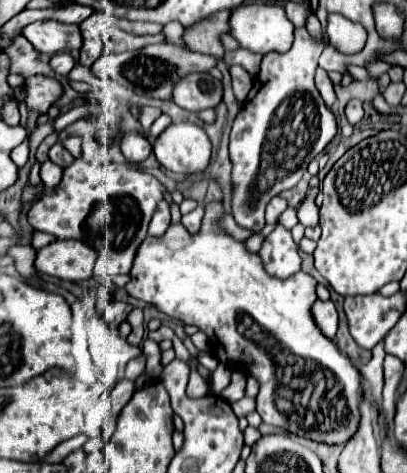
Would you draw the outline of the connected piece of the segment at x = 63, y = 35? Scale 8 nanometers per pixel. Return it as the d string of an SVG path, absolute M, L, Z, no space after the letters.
M54 19L46 21L34 21L22 29L22 35L34 45L40 53L62 53L62 51L74 51L82 45L82 35L78 25L60 23Z

